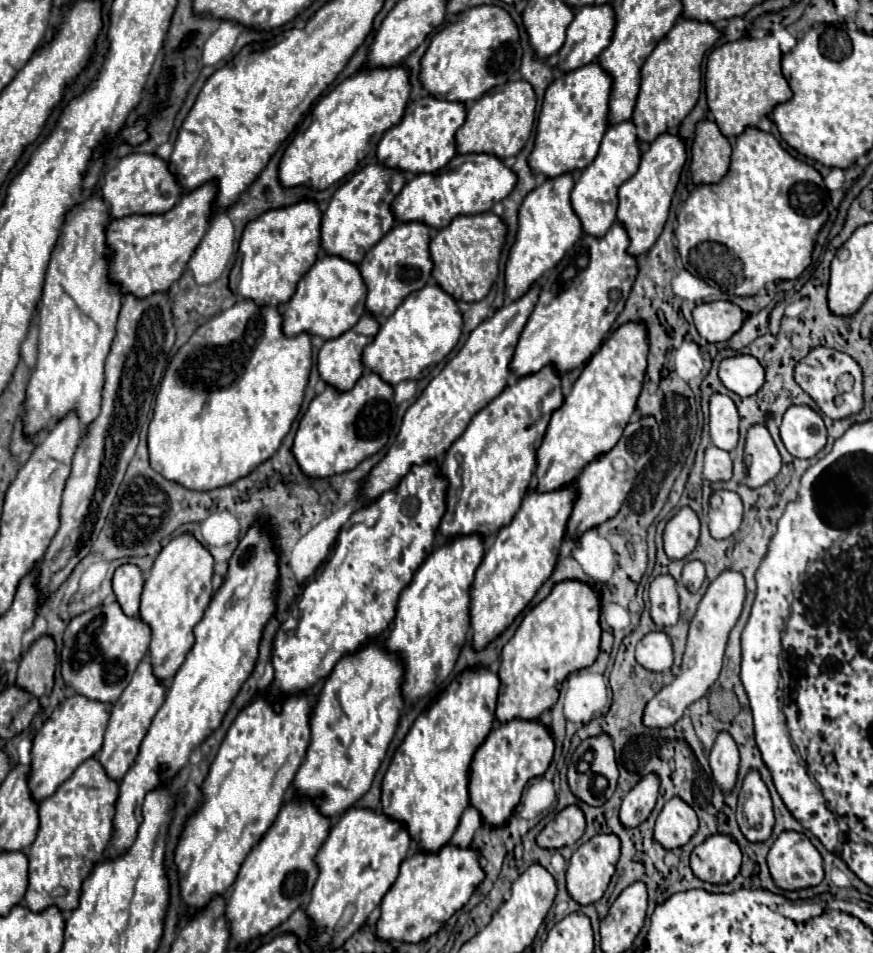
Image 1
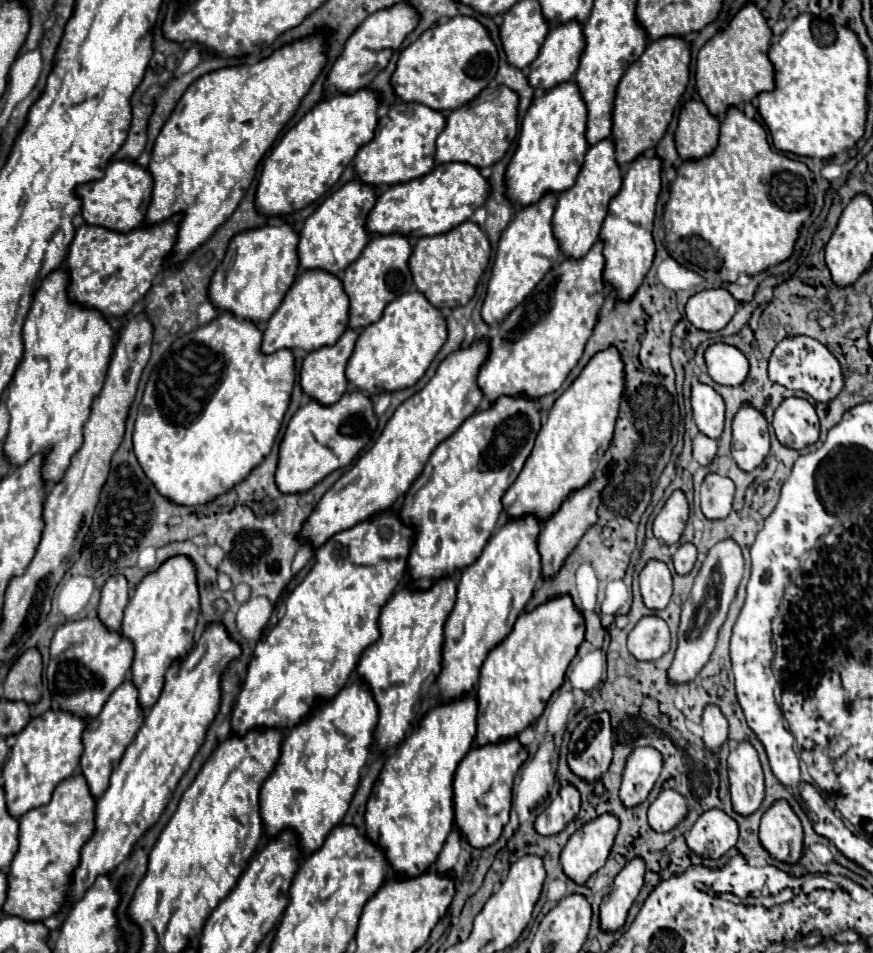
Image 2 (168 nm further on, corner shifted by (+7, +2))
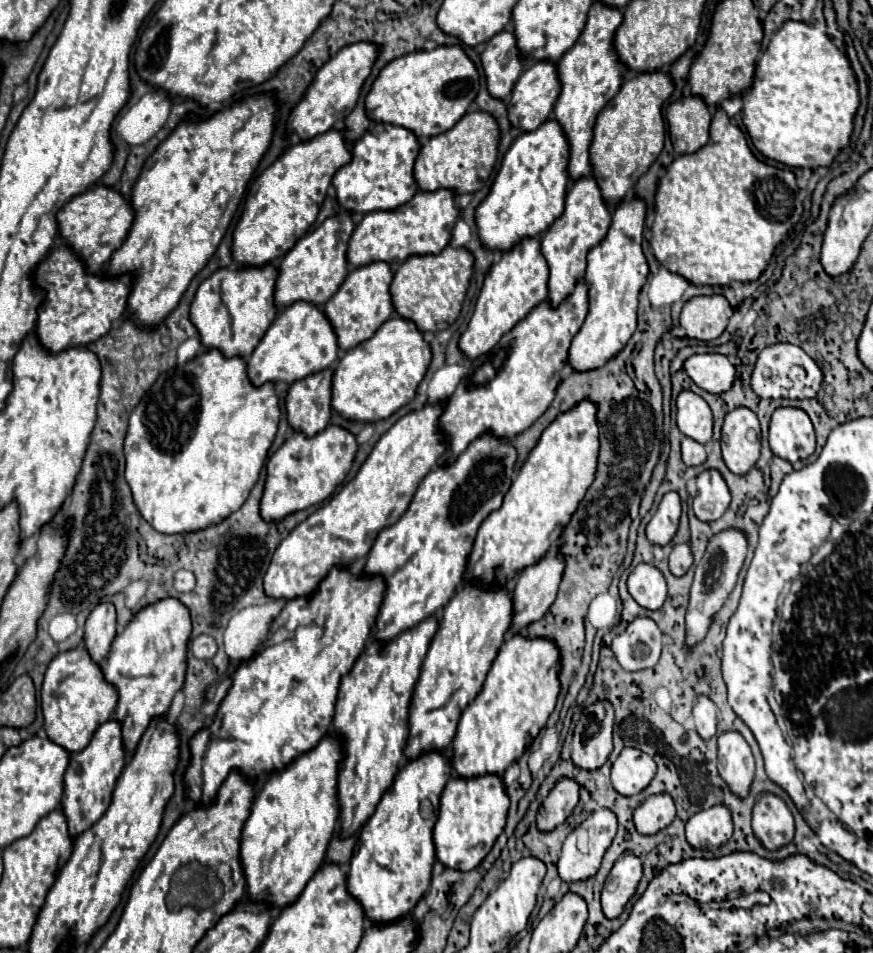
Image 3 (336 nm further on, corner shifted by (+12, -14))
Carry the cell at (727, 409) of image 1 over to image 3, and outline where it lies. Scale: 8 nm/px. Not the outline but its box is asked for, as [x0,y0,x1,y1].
[676,390,712,444]

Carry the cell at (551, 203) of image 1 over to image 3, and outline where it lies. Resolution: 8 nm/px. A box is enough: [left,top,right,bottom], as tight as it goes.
[458,238,548,360]

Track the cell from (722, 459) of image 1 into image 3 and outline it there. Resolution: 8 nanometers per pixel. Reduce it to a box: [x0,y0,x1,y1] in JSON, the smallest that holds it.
[682,438,706,466]

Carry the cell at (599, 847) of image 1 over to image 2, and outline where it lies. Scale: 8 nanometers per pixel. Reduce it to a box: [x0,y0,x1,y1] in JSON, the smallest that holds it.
[561,814,619,884]

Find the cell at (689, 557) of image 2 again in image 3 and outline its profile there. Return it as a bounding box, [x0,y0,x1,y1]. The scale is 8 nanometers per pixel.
[670,544,692,576]

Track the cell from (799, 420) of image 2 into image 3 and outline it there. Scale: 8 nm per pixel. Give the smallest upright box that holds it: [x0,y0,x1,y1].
[770,408,814,462]

